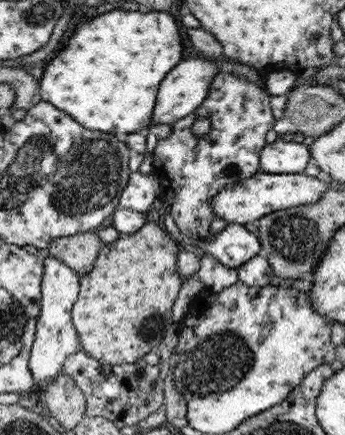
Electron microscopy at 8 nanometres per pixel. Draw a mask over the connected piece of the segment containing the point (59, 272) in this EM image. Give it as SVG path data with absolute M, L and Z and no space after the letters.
M49 255L42 262L39 312L36 316L34 341L27 358L28 372L32 374L32 384L37 390L61 373L64 360L81 349L76 330L71 322L72 304L79 293L81 276Z

